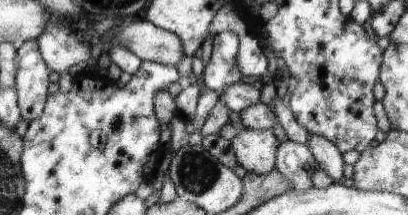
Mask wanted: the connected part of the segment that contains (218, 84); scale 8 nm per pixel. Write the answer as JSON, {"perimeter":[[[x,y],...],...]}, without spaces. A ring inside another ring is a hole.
{"perimeter":[[[224,31],[212,40],[209,64],[203,70],[205,90],[219,91],[225,85],[238,83],[242,72],[238,68],[239,35]]]}

